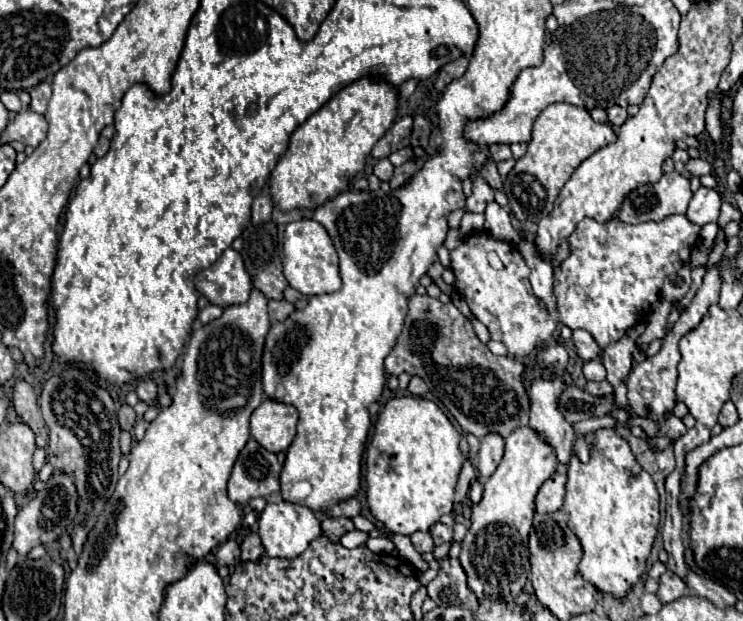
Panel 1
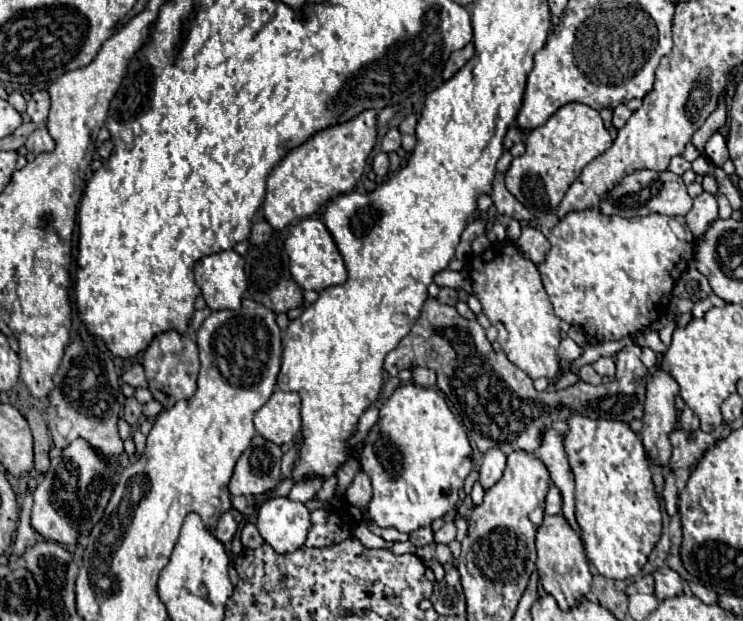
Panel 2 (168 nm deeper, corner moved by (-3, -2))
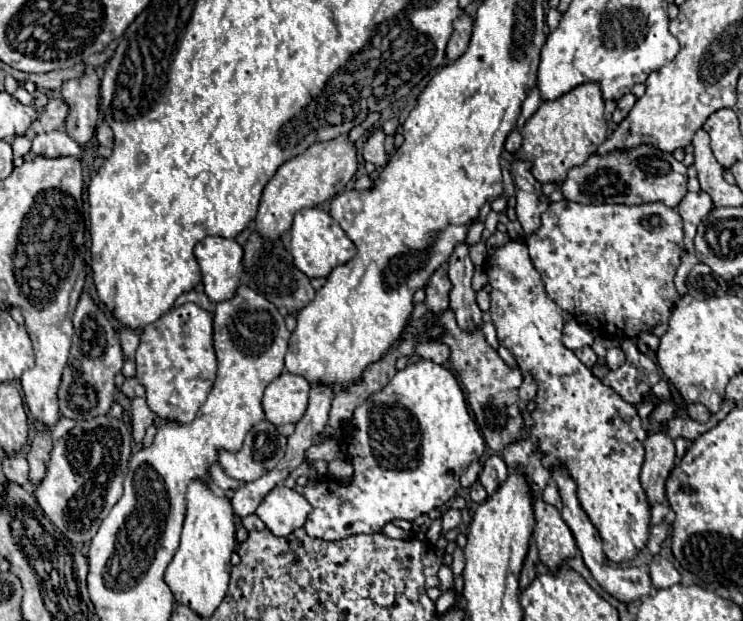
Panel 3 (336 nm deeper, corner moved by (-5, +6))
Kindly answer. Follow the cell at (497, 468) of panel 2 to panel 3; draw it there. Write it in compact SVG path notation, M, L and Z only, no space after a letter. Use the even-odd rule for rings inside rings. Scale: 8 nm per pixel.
M493 454L493 456L489 456L485 462L483 462L483 470L481 470L481 474L479 474L479 482L485 486L485 490L487 490L487 494L493 494L499 486L501 486L501 482L507 478L507 464L505 464L505 460L501 458L501 456L497 456L497 454Z

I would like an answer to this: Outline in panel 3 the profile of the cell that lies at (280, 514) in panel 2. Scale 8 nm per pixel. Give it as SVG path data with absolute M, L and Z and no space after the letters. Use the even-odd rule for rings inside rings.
M283 484L273 488L255 510L275 536L289 536L297 528L303 528L309 512L311 504L305 496Z

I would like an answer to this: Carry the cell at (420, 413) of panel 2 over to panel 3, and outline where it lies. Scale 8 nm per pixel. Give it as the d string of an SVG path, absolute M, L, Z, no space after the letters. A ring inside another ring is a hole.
M415 360L409 362L405 370L399 370L381 392L371 394L355 408L353 418L347 424L345 448L355 468L349 486L337 480L311 480L305 486L305 498L313 506L305 522L305 530L311 538L343 540L353 534L377 534L391 520L401 518L413 522L417 516L447 504L461 490L457 484L459 476L471 462L483 456L485 442L469 414L463 390L453 372L431 360ZM413 418L417 420L419 434L413 434Z

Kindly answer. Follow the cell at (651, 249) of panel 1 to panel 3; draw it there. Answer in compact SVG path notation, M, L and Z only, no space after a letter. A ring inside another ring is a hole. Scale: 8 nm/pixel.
M557 202L541 216L541 228L529 236L529 256L533 266L545 282L545 292L565 312L589 324L595 332L609 338L635 338L639 332L667 320L675 300L679 298L673 278L685 250L683 220L675 208L663 202L651 202L641 206L623 204L577 204Z

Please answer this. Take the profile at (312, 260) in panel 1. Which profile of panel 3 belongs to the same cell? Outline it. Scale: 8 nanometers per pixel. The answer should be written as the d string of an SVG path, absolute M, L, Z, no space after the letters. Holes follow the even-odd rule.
M307 208L295 214L291 228L291 254L293 264L309 278L327 278L333 268L347 264L357 254L357 248L341 230L341 226L329 216L329 212L321 208Z

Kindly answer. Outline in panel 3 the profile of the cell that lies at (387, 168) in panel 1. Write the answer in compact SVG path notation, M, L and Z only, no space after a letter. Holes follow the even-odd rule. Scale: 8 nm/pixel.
M375 130L367 138L367 142L363 146L363 158L365 158L365 162L371 162L371 164L375 164L379 168L383 168L387 164L387 154L385 154L383 142L385 142L383 130Z

